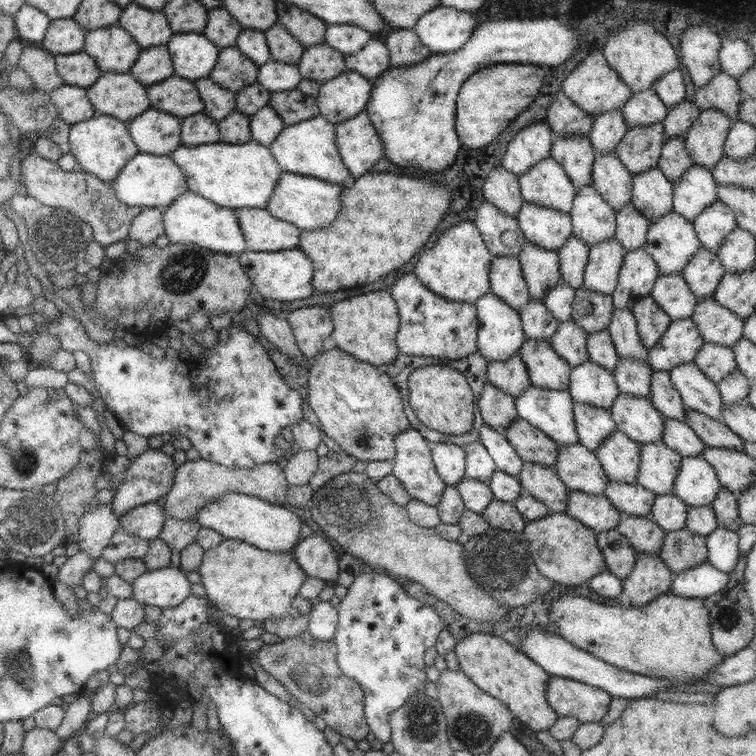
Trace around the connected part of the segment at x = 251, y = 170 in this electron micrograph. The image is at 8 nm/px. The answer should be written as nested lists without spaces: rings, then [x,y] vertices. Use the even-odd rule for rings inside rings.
[[[254,140],[244,144],[220,141],[212,144],[180,145],[169,156],[184,170],[188,191],[211,200],[218,206],[266,208],[284,168],[276,162],[270,148]]]

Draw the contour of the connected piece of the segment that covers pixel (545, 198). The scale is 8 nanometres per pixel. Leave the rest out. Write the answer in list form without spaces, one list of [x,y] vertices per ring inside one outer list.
[[[552,155],[520,173],[519,184],[523,201],[570,214],[577,190],[564,167]]]

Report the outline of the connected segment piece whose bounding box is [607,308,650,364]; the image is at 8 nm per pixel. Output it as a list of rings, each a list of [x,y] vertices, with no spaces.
[[[615,309],[607,330],[619,357],[649,364],[648,348],[642,345],[637,332],[637,321],[631,310]]]

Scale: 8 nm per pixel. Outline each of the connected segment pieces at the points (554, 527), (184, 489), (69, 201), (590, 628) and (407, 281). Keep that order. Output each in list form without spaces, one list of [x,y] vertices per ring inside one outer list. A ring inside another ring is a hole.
[[[549,513],[541,519],[528,521],[523,533],[530,541],[531,555],[540,574],[558,584],[574,588],[607,568],[597,534],[566,513]],[[548,549],[552,554],[547,560],[544,550]]]
[[[206,459],[187,460],[177,466],[174,484],[164,502],[164,514],[172,518],[192,520],[198,518],[198,511],[222,497],[226,492],[239,492],[245,495],[257,496],[268,503],[276,503],[282,496],[287,498],[289,484],[286,482],[284,470],[273,462],[258,464],[250,468],[228,468]]]
[[[35,151],[21,157],[20,176],[22,176],[24,194],[33,196],[46,206],[70,210],[74,216],[78,216],[80,220],[92,226],[93,240],[100,242],[104,247],[119,240],[128,239],[132,221],[143,209],[142,206],[128,206],[120,202],[111,183],[78,169],[66,172],[57,165],[57,162],[46,160]]]
[[[670,592],[635,607],[627,603],[606,605],[572,593],[554,600],[548,616],[550,628],[568,642],[634,674],[692,684],[724,660],[712,642],[711,620],[701,598],[684,598]]]
[[[414,272],[404,274],[392,286],[392,296],[397,303],[400,320],[396,338],[399,352],[412,356],[430,356],[430,358],[460,359],[477,348],[477,333],[480,321],[477,320],[475,304],[453,302],[428,290]]]

